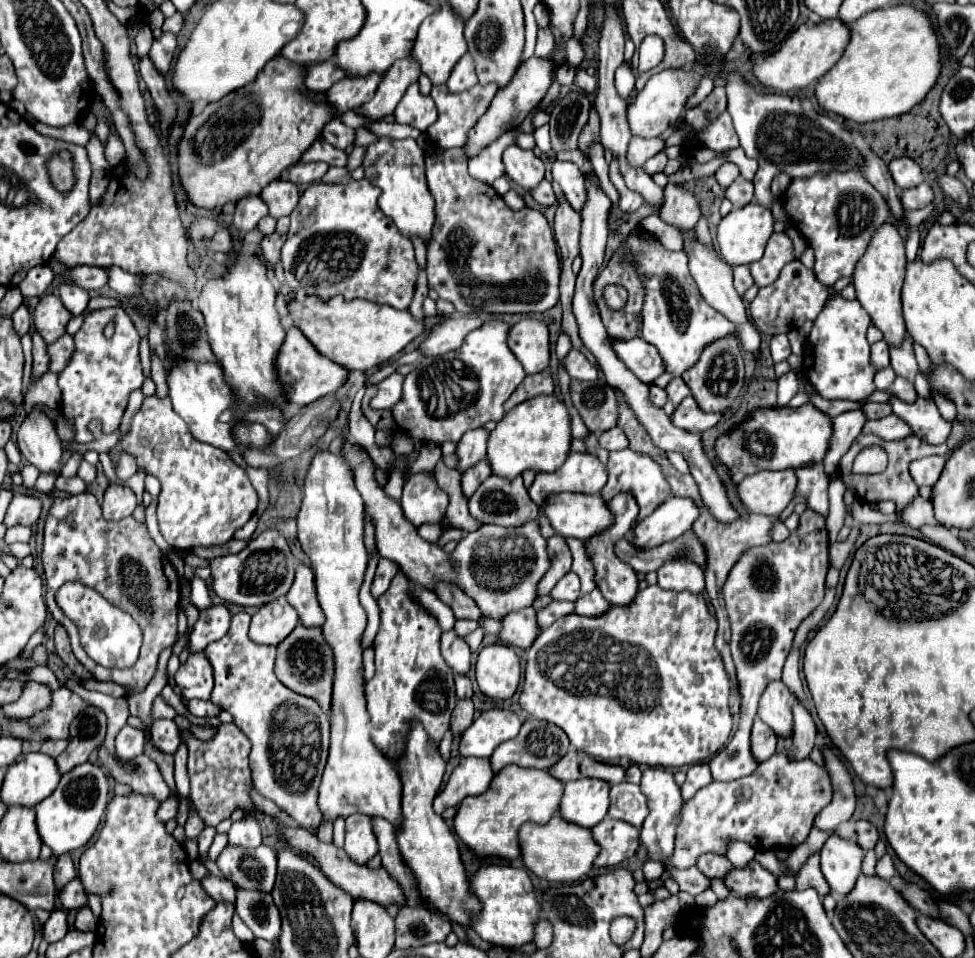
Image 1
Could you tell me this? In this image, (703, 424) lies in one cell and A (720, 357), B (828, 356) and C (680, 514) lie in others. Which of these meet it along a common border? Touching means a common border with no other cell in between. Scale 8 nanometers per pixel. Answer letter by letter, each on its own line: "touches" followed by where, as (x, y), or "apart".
A: touches (701, 407)
B: apart
C: apart

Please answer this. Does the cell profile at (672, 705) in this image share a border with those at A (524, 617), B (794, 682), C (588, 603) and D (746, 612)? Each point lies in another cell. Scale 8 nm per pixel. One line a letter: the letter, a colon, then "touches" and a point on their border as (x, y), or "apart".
A: touches (533, 642)
B: apart
C: touches (595, 616)
D: touches (722, 747)

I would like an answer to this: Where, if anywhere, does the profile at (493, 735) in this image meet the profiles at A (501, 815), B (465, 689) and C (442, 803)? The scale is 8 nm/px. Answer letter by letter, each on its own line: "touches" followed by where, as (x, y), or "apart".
A: apart
B: apart
C: touches (475, 756)

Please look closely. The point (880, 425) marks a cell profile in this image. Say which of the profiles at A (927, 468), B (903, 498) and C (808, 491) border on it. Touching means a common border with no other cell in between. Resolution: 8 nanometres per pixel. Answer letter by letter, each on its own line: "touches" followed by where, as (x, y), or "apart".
A: apart
B: touches (885, 439)
C: apart

